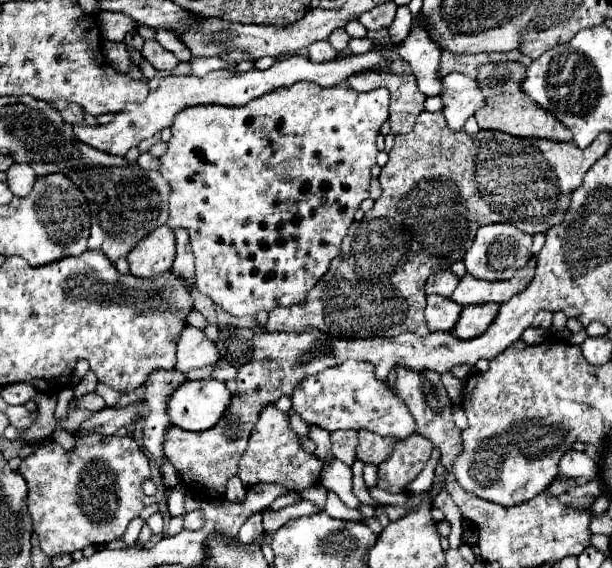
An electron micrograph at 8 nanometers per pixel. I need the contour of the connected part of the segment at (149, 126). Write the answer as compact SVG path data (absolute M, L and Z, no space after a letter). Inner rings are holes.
M376 47L364 55L352 55L346 59L334 59L328 63L312 63L310 59L304 59L300 55L292 55L292 57L284 57L278 59L272 67L260 71L260 69L252 69L246 73L236 73L236 71L212 71L204 77L178 77L178 75L168 75L162 79L160 87L156 91L150 91L150 95L146 97L144 103L126 103L126 107L116 113L114 121L110 121L108 125L74 125L74 135L86 143L92 145L98 151L110 153L110 155L126 155L128 149L136 147L140 141L150 139L152 135L160 133L166 127L172 127L174 117L178 115L178 111L182 111L184 107L192 107L192 105L246 105L252 99L258 99L260 95L266 95L274 89L280 87L290 87L294 83L300 81L310 81L316 83L320 87L334 87L340 81L348 79L350 75L358 73L358 71L366 71L366 69L378 69L384 63L384 57L388 55L388 49L384 47Z

